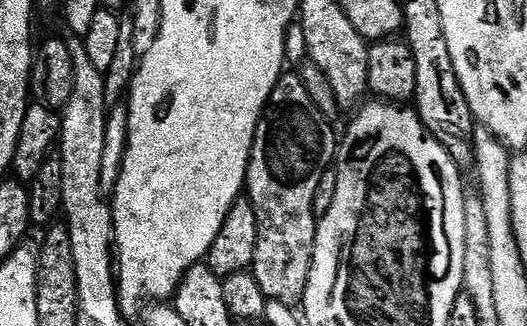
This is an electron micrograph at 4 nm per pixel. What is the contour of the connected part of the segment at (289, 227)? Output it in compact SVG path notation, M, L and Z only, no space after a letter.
M284 73L273 88L267 109L259 120L259 127L255 130L255 143L251 146L251 160L247 163L245 194L257 212L259 233L257 252L253 256L250 273L254 274L257 284L261 284L261 292L265 292L267 299L292 308L298 307L303 301L315 255L317 219L314 214L314 196L322 174L332 169L337 157L337 134L335 138L331 125L315 107L313 100L309 100L309 92L305 92L305 84L298 73Z

